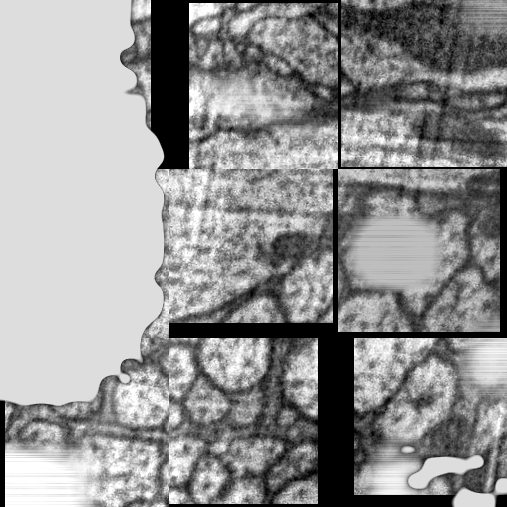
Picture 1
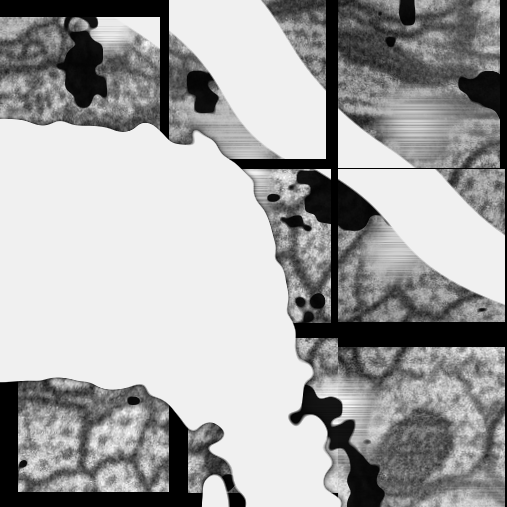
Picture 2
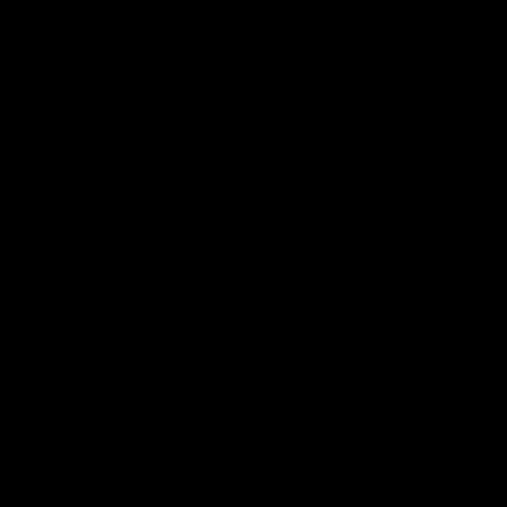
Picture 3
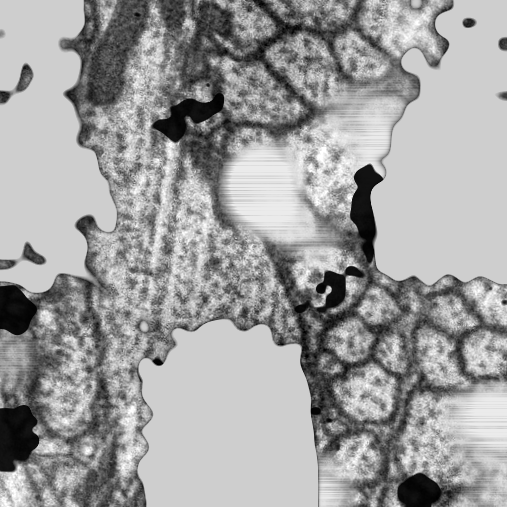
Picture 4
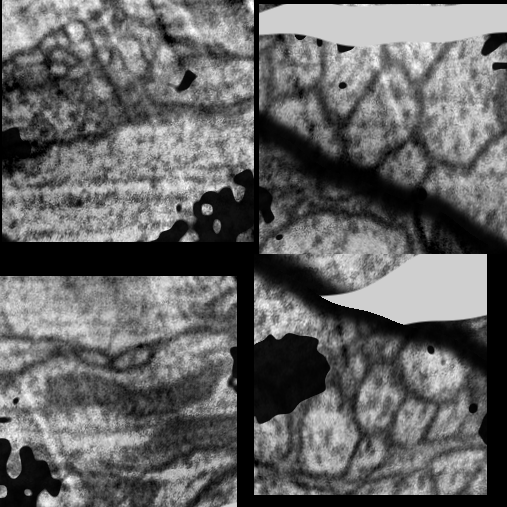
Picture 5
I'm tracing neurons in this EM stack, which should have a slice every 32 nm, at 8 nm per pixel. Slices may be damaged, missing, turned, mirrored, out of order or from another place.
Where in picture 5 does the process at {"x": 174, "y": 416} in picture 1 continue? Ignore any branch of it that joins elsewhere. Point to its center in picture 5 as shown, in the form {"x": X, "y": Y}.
{"x": 369, "y": 454}

